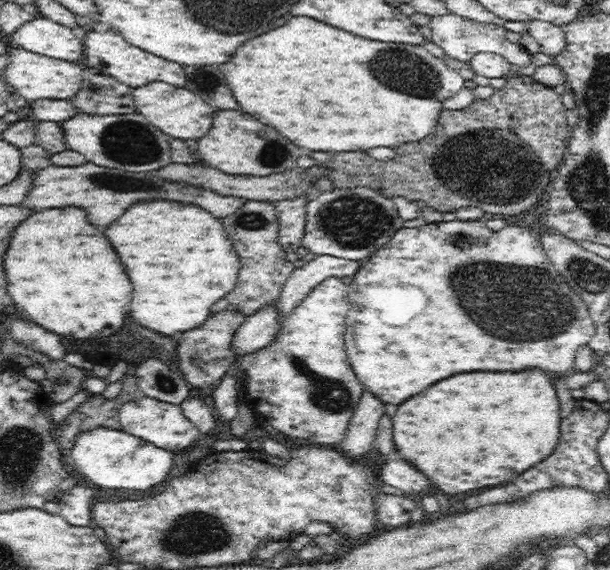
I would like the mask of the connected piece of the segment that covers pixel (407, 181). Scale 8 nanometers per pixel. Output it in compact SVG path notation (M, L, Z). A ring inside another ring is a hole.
M513 73L506 78L505 86L502 89L495 90L493 95L488 99L475 99L463 110L442 109L438 116L438 122L434 126L433 132L431 132L431 136L423 137L419 142L415 142L415 144L407 144L407 148L401 146L399 152L397 152L397 156L395 156L393 160L381 162L381 160L371 158L371 156L365 154L365 152L339 152L339 154L333 154L333 162L331 162L331 164L323 164L323 167L329 168L330 170L325 178L332 180L332 184L334 184L333 188L367 187L390 199L395 196L403 196L403 198L407 198L407 200L424 200L426 206L432 206L441 213L456 212L456 210L464 206L474 206L481 208L486 214L493 213L497 216L521 214L521 212L527 212L527 210L531 211L533 204L544 201L551 185L549 176L551 176L551 172L555 172L555 168L557 168L564 159L565 151L569 145L568 140L573 130L573 127L570 126L565 119L565 112L567 112L567 107L561 103L561 95L557 94L553 87L545 86L529 75L523 76L520 73Z

